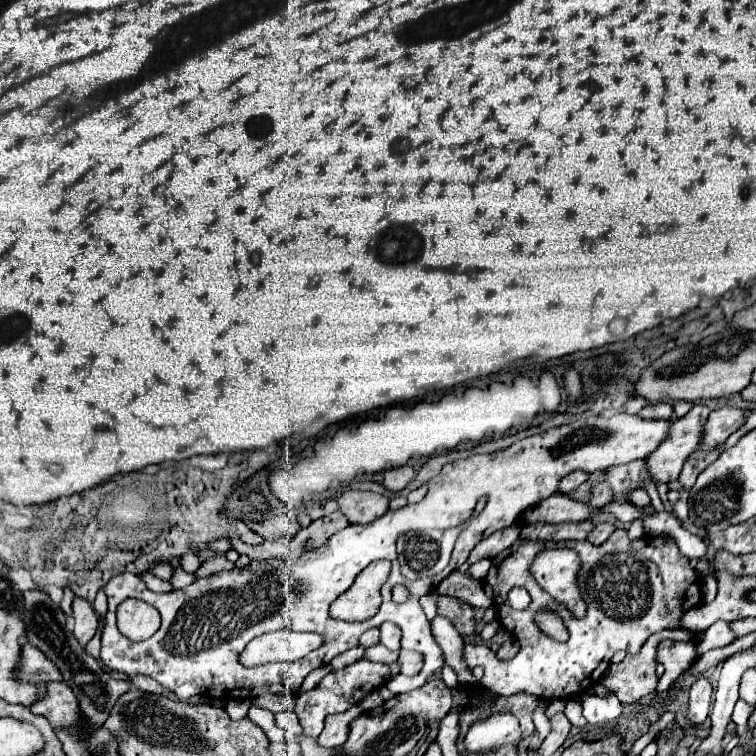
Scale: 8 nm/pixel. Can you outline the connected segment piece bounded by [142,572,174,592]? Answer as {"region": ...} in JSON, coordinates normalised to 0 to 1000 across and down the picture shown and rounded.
{"region":[[[188,759],[188,767],[190,767],[190,772],[201,780],[201,783],[228,783],[230,778],[228,778],[228,772],[225,770],[217,770],[217,767],[212,767],[212,765],[206,765],[204,759]]]}

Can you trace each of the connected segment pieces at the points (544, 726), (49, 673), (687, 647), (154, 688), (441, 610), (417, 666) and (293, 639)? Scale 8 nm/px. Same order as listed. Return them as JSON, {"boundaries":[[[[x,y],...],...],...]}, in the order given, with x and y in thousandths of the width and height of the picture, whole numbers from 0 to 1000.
{"boundaries":[[[[714,927],[714,931],[721,933],[713,933],[705,944],[705,955],[708,959],[708,964],[716,979],[718,979],[726,971],[729,963],[726,951],[721,946],[722,933],[726,931],[722,929],[725,927]]],[[[37,849],[29,857],[29,884],[24,884],[24,897],[29,897],[32,902],[82,902],[85,899],[77,881]]],[[[873,849],[870,876],[878,878],[881,889],[876,892],[868,915],[881,915],[889,907],[889,902],[923,873],[923,868],[926,865],[921,862],[921,852],[915,849]]],[[[181,893],[172,896],[171,902],[175,907],[189,915],[196,915],[200,918],[213,918],[216,911],[213,906],[197,894]]],[[[582,788],[577,804],[579,812],[590,815],[614,844],[622,844],[627,839],[627,807],[622,799],[614,799],[595,788]]],[[[532,860],[529,870],[526,870],[526,878],[529,878],[529,889],[534,894],[550,894],[558,886],[558,881],[561,881],[561,870],[553,862]]],[[[376,831],[336,844],[315,868],[315,876],[320,881],[344,881],[370,873],[397,873],[426,852],[429,841],[423,839],[399,839]]]]}

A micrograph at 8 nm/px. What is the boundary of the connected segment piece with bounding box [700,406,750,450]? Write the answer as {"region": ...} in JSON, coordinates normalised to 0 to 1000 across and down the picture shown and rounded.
{"region":[[[968,537],[942,542],[929,566],[926,595],[944,595],[947,590],[952,590],[966,574],[971,574],[984,561],[989,548],[992,542],[976,542]]]}

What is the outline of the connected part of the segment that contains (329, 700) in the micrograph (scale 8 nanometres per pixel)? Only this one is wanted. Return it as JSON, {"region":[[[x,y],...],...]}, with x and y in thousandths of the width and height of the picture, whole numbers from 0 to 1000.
{"region":[[[476,870],[474,876],[468,876],[468,878],[458,881],[458,884],[434,889],[418,910],[413,910],[407,915],[397,915],[392,921],[392,947],[397,952],[397,960],[402,963],[402,971],[405,974],[421,974],[426,968],[426,963],[429,963],[429,950],[434,944],[458,942],[460,937],[474,931],[489,915],[500,913],[513,899],[516,899],[516,881],[489,876],[484,870]]]}

